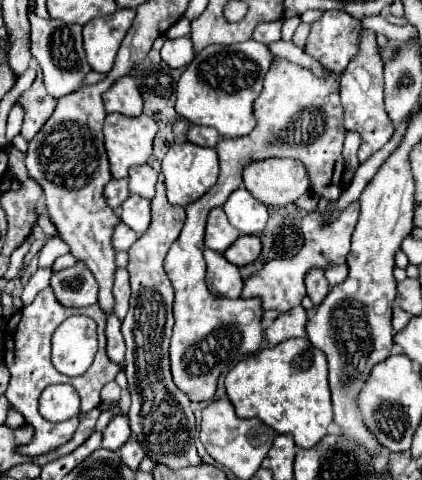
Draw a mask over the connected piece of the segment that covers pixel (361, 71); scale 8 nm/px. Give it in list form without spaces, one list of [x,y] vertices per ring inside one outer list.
[[[365,31],[361,37],[359,55],[349,63],[347,71],[339,79],[341,85],[341,105],[345,111],[345,129],[361,135],[361,147],[357,151],[359,163],[365,163],[375,151],[379,151],[393,135],[393,123],[389,121],[384,107],[384,63],[377,53],[375,35]]]

